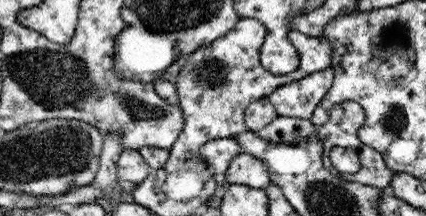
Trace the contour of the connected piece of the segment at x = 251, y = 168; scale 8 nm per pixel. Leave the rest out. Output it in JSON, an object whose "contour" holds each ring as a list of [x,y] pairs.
{"contour":[[[239,154],[230,164],[226,173],[230,185],[241,184],[265,191],[271,184],[265,163],[251,154]]]}

